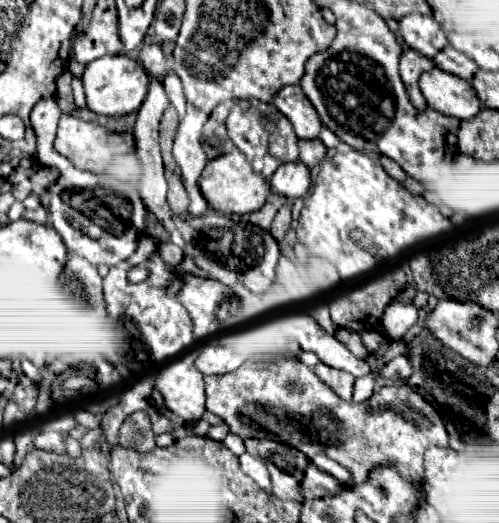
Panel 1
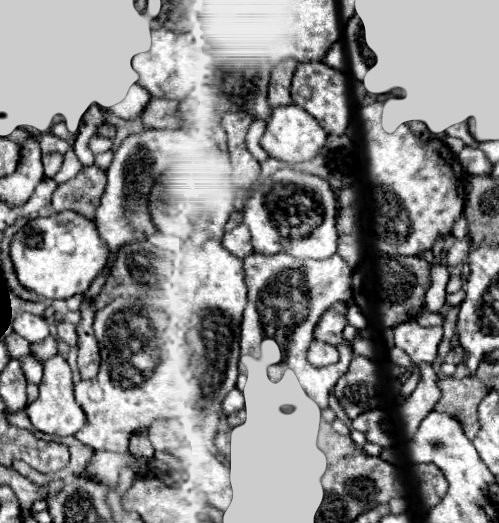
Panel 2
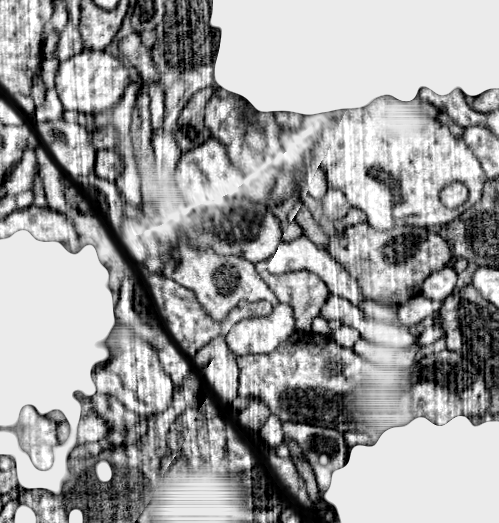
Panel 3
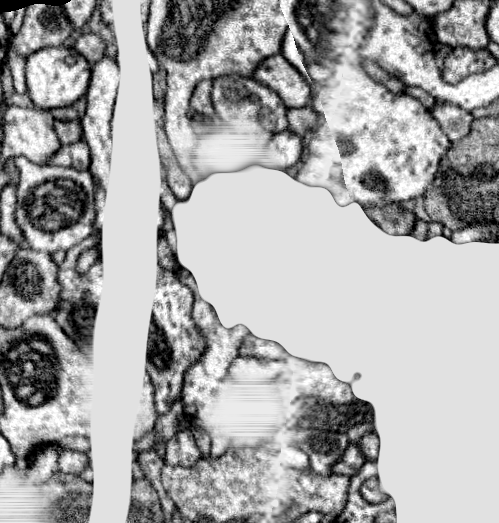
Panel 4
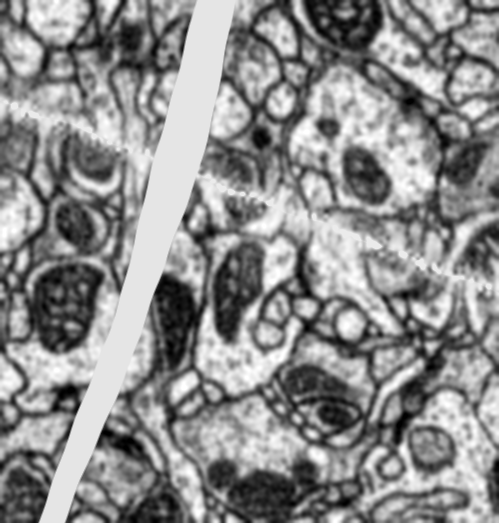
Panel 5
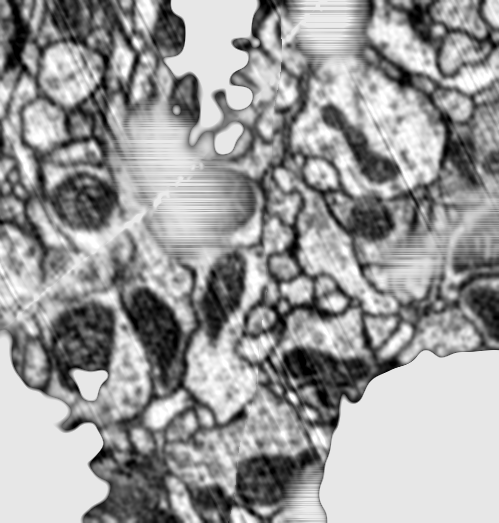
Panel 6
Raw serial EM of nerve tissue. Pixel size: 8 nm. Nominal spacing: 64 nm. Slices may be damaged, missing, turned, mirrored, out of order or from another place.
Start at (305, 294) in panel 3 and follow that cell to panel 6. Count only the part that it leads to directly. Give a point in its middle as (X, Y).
(282, 267)

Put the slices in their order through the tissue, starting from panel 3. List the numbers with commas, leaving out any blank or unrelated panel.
3, 1, 4, 6, 5, 2

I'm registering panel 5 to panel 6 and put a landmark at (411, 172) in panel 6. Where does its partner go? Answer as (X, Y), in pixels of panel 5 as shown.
(408, 191)

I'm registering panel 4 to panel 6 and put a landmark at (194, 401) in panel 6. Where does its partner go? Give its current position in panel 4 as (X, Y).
(191, 425)

